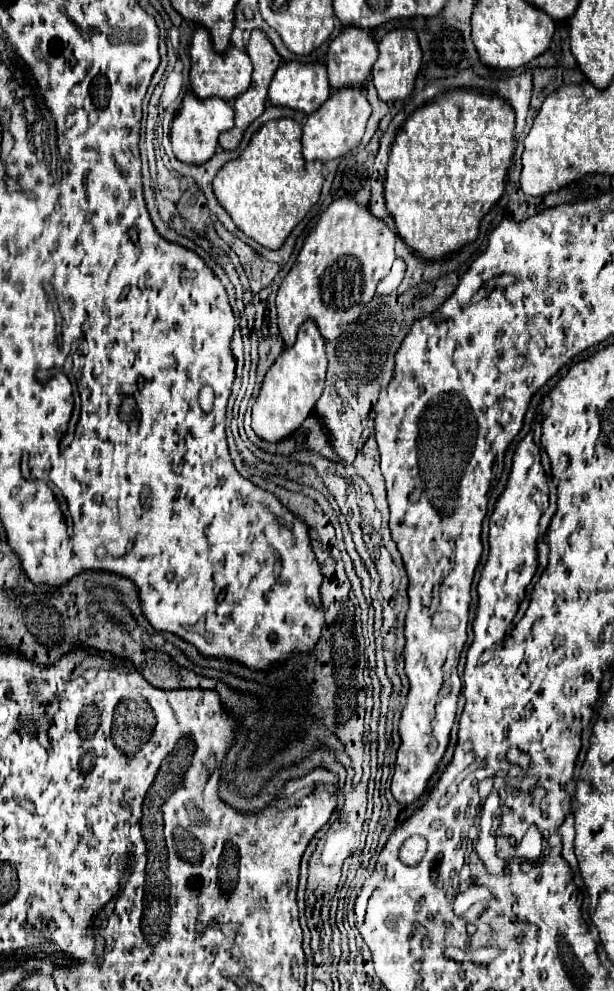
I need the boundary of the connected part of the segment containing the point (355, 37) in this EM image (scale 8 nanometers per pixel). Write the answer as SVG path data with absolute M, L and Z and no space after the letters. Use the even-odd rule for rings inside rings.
M344 27L328 47L328 81L334 89L362 87L378 59L374 39L362 27Z

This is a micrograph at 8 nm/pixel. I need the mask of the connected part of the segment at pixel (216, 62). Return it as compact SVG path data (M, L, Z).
M198 27L194 37L192 37L192 45L190 45L190 59L192 59L192 71L190 71L190 83L192 83L192 91L200 97L220 97L224 101L232 101L236 99L236 95L240 95L242 91L246 91L250 77L252 77L252 63L246 55L246 51L242 49L226 49L226 53L216 53L214 45L212 45L212 37L204 27Z

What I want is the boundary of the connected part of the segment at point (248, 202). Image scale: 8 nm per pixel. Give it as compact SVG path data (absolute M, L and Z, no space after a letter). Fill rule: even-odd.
M274 119L268 121L264 127L260 127L244 153L236 157L234 161L226 163L214 179L214 195L220 201L220 205L232 215L236 227L248 235L250 239L258 241L260 245L268 249L280 249L284 239L290 235L290 231L302 221L302 217L316 205L322 185L324 185L324 175L322 175L322 161L306 161L302 157L302 127L294 119Z

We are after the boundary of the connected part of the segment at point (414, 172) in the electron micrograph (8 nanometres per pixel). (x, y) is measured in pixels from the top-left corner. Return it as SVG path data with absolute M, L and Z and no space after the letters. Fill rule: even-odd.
M448 89L416 109L398 131L388 159L384 197L404 243L424 259L444 259L478 237L478 225L502 197L514 155L514 111L498 95Z

